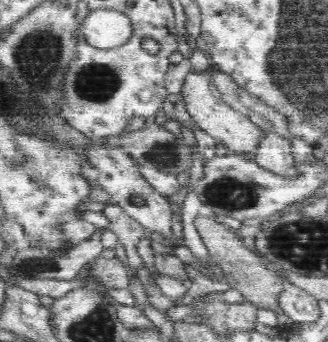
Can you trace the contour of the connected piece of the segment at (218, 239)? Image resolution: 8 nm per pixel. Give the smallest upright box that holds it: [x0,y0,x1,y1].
[195,217,293,326]

